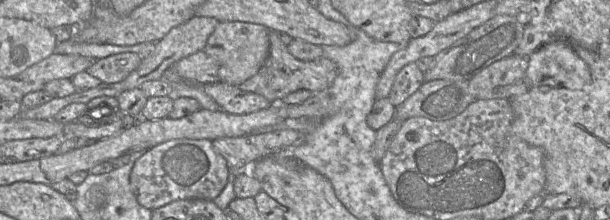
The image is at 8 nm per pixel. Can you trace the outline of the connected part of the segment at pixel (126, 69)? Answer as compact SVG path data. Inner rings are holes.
M120 53L116 57L94 60L87 72L102 83L118 83L128 77L140 65L141 60L142 56L136 53Z

